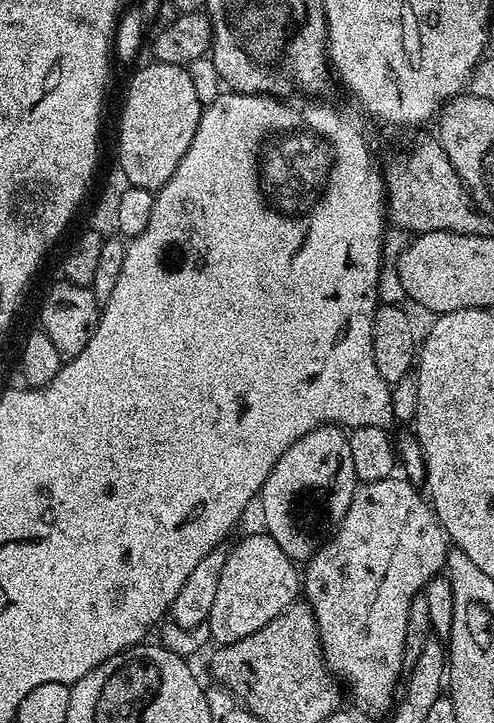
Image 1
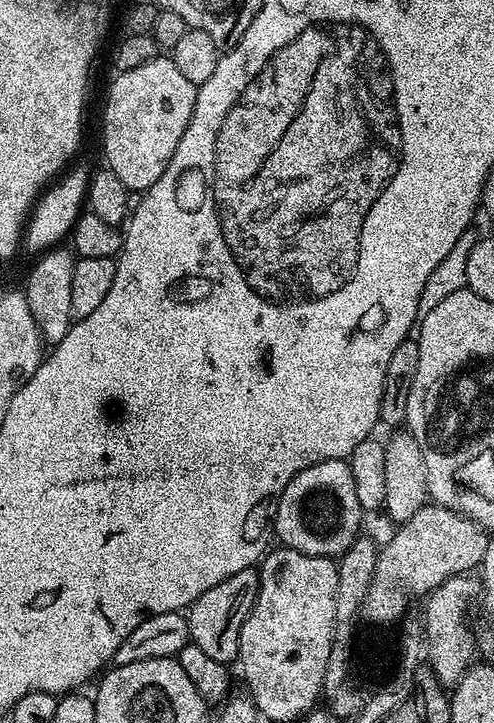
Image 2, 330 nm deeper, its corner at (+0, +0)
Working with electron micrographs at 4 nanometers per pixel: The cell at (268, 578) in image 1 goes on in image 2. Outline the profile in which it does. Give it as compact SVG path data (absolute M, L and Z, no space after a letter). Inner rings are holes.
M247 568L238 570L238 574L230 574L226 582L218 582L218 586L206 590L206 594L198 597L186 612L191 643L198 645L209 658L231 665L240 655L242 626L258 598L259 589L259 571L256 568Z

